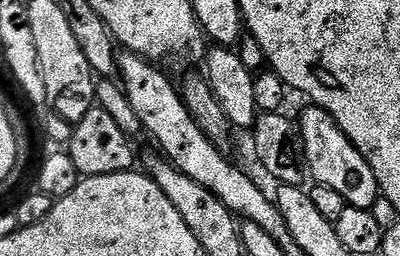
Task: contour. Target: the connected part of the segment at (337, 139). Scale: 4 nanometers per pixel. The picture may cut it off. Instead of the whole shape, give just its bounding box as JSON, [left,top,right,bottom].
[297,104,381,210]

